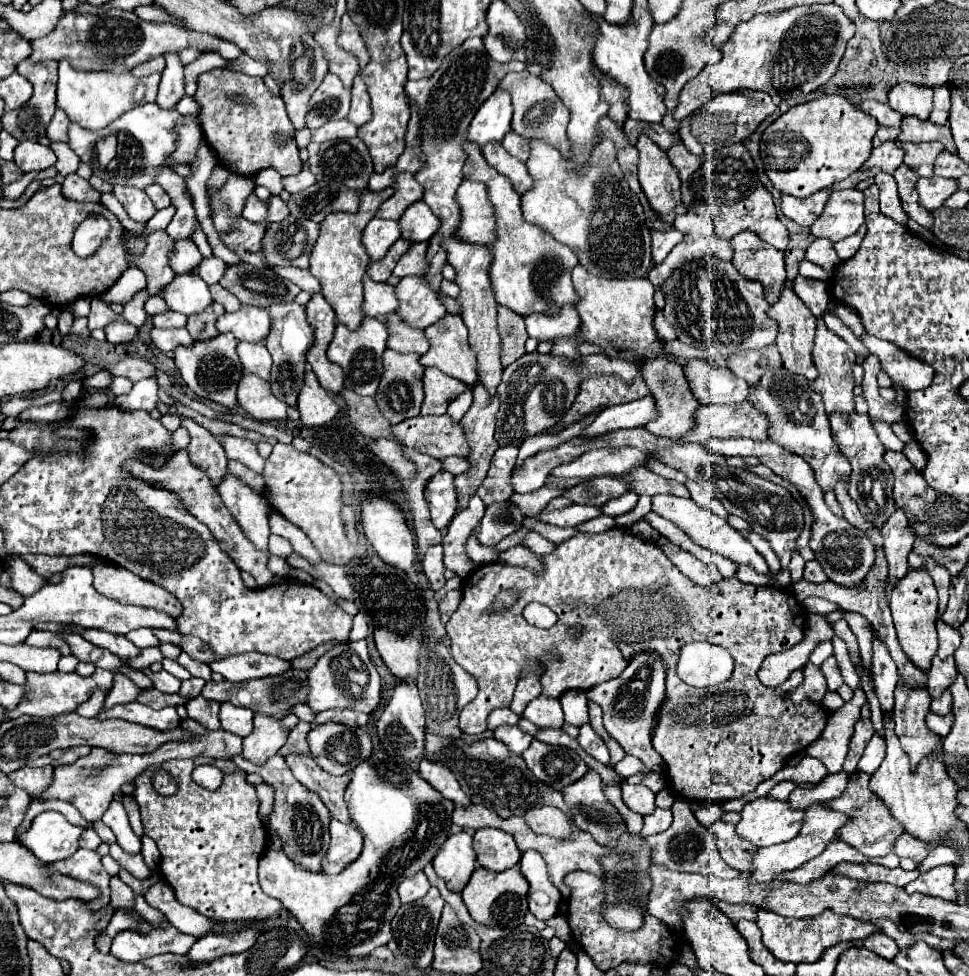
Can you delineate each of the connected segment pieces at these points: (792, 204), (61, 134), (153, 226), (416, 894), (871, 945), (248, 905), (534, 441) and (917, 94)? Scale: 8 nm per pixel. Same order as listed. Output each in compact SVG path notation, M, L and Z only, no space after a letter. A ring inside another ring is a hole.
M823 189L819 193L813 193L811 197L805 197L805 199L783 195L781 211L783 211L785 217L793 219L795 223L809 227L813 223L813 219L821 215L827 199L829 199L829 191L827 189Z
M57 107L51 123L47 125L47 137L51 141L67 141L67 127L69 127L69 117Z
M173 205L157 211L157 213L153 215L153 219L147 223L147 229L145 229L143 233L147 233L147 231L157 231L157 229L165 229L165 227L169 225L169 221L173 219L173 215L175 215L175 207L173 207Z
M417 873L413 875L411 879L405 879L401 885L399 885L399 897L401 897L401 903L413 903L421 897L425 897L425 893L429 891L431 883L429 879L425 877L425 873Z
M873 933L873 937L867 937L861 941L863 947L875 951L877 955L885 957L885 959L893 959L895 957L895 941L883 933Z
M175 759L169 763L161 763L159 769L165 769L173 775L179 785L179 791L173 797L157 795L151 787L151 775L157 767L147 769L143 775L135 779L135 801L141 811L141 821L145 835L151 837L161 853L161 873L165 881L171 885L175 899L181 905L193 907L197 913L215 919L215 921L263 921L279 915L281 903L263 893L257 881L257 863L261 855L269 849L269 833L259 819L259 801L255 795L255 787L245 781L245 773L239 769L235 773L223 775L223 783L219 789L209 791L193 781L191 773L195 769L193 759Z
M583 419L583 423L579 423L579 427L571 427L571 429L567 427L567 431L561 431L561 433L557 433L557 435L547 435L547 433L543 433L543 435L533 435L531 439L525 439L523 445L519 447L519 457L517 457L515 469L521 467L527 457L533 457L533 455L537 455L537 453L541 453L541 451L551 451L551 449L555 449L555 447L559 447L559 445L571 441L573 437L579 435L579 431L581 431L587 423L591 423L591 419Z
M897 83L889 89L889 105L901 115L929 119L933 109L933 89L917 83Z

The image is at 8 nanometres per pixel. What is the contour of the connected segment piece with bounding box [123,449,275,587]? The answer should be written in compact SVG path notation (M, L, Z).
M181 449L181 451L175 451L173 457L167 461L165 467L149 467L149 465L143 465L139 461L131 461L131 463L125 463L123 467L127 467L127 471L131 471L133 475L139 475L141 479L145 479L147 483L155 485L155 487L163 487L163 489L171 489L175 493L179 493L179 497L183 499L187 511L191 515L195 515L201 523L205 523L213 537L221 543L221 549L225 553L229 553L229 557L235 561L235 565L241 569L241 571L247 571L255 577L257 585L259 587L265 587L265 585L271 585L273 583L273 573L269 571L267 563L269 563L269 553L267 551L259 551L249 539L247 535L243 533L243 529L239 527L239 523L235 521L235 517L231 517L229 509L223 505L219 493L217 493L217 487L211 483L211 479L207 477L207 473L197 467L189 455L187 455L187 449Z

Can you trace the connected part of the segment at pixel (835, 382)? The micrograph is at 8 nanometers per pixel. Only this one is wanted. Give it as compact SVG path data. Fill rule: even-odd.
M823 319L817 321L817 335L815 335L815 347L813 347L813 363L819 371L819 377L815 381L809 381L809 387L821 395L825 403L827 415L831 413L853 413L855 401L853 401L853 365L855 365L855 353L849 349L849 345L839 339L835 333L831 333Z

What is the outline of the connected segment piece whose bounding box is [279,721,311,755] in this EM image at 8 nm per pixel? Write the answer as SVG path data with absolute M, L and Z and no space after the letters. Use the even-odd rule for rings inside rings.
M299 721L295 725L295 729L289 733L285 745L283 745L283 751L279 751L281 755L287 755L291 751L295 753L309 753L309 745L307 745L307 733L311 731L311 725L305 723L305 721Z

